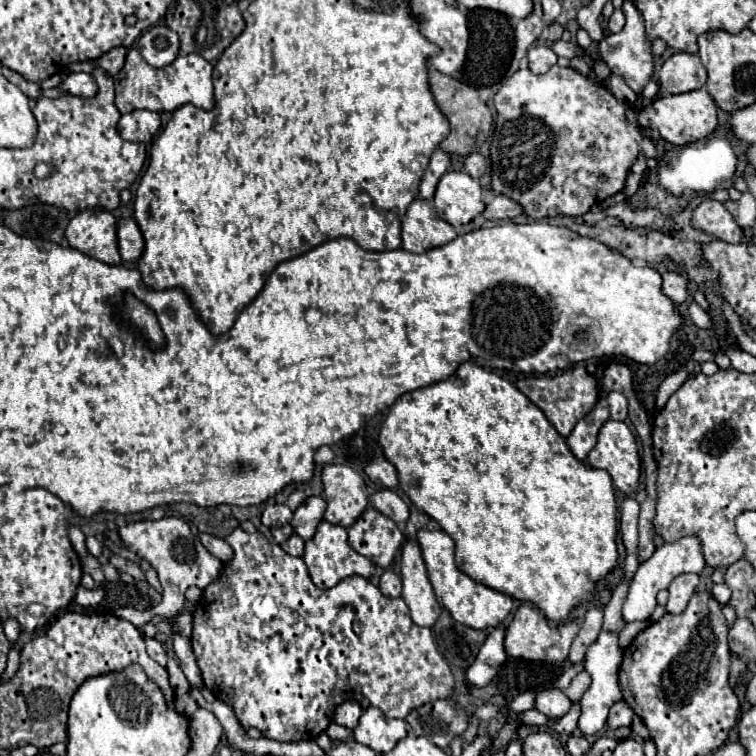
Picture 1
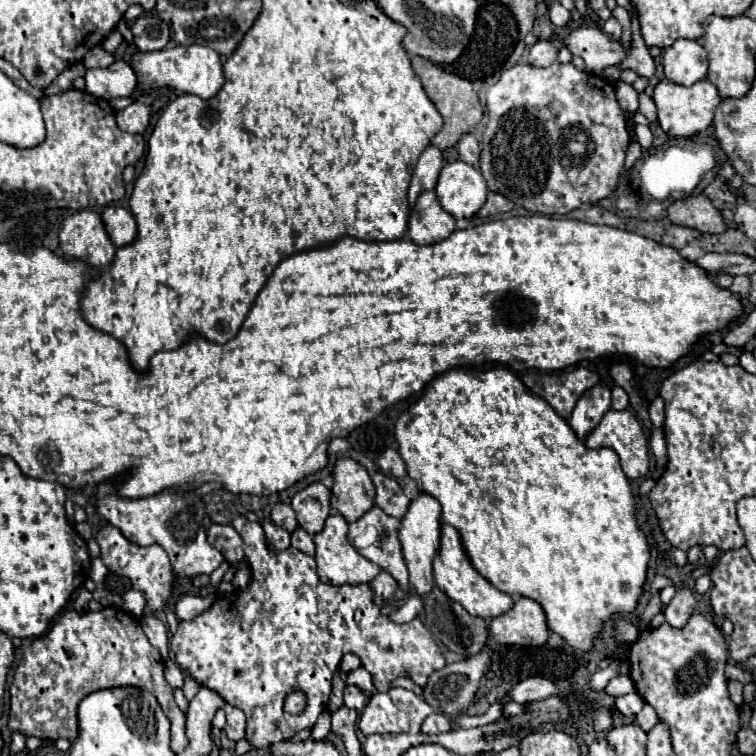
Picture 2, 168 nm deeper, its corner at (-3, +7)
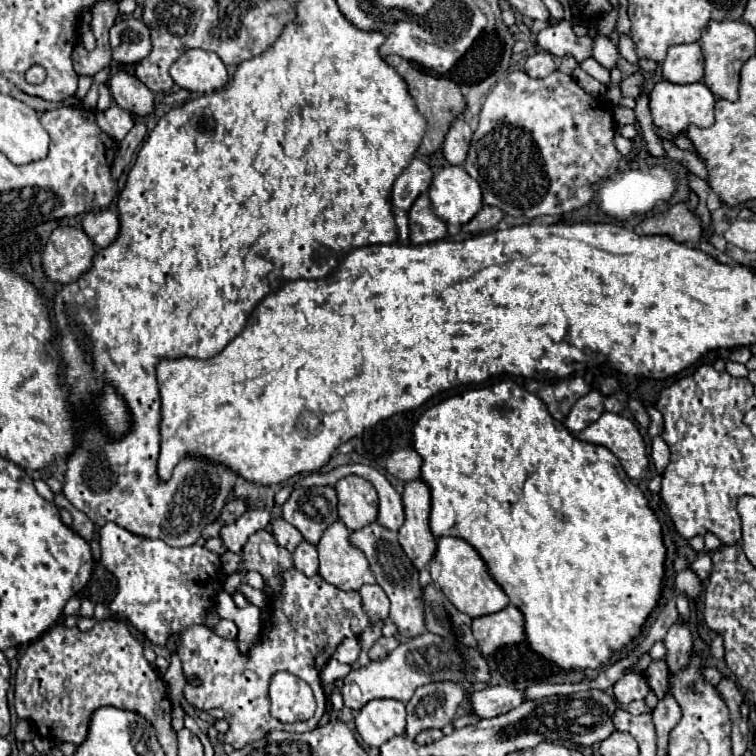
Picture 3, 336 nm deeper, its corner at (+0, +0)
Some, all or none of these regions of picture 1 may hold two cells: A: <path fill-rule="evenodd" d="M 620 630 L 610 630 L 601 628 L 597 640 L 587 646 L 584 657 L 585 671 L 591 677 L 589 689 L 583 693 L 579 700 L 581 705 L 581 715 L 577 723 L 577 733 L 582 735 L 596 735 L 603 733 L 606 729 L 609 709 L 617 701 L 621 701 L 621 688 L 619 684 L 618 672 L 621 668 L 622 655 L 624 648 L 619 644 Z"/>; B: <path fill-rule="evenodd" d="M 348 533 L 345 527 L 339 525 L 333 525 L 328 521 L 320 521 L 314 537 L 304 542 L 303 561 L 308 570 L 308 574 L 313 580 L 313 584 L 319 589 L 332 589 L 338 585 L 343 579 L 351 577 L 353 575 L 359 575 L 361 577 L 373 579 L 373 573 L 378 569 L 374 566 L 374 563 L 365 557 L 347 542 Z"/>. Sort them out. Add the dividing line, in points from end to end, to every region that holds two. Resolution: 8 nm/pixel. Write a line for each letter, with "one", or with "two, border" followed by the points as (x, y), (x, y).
A: one
B: one

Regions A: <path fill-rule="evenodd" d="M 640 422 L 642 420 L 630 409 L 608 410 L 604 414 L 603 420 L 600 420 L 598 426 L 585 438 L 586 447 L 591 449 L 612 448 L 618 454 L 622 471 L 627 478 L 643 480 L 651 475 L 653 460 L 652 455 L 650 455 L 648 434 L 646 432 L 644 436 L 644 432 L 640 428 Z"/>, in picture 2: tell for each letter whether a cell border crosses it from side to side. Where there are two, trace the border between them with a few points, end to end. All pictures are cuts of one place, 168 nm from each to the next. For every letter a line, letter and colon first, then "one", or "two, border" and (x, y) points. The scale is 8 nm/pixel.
A: one

